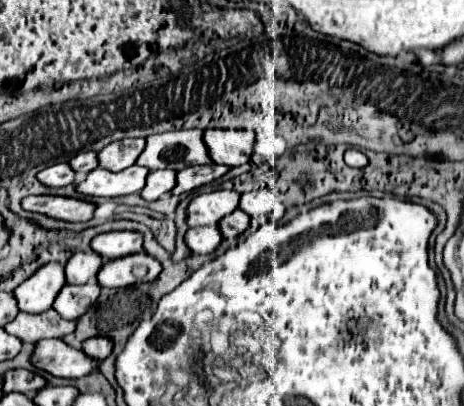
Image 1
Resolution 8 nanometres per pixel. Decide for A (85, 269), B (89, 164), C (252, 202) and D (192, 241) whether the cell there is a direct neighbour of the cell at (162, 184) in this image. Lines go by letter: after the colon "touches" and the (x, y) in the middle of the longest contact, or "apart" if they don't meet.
A: apart
B: apart
C: apart
D: apart

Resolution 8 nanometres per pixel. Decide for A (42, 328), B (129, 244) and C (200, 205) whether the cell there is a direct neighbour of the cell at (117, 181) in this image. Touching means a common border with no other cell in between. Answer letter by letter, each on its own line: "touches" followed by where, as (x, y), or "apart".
A: apart
B: apart
C: apart

